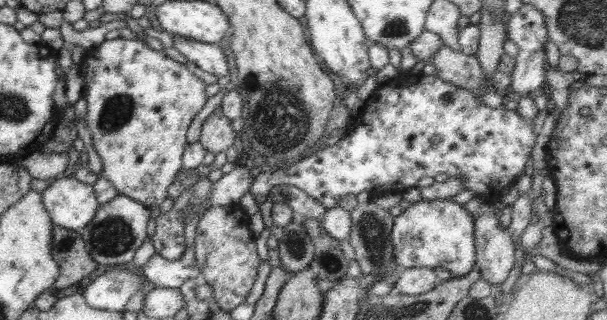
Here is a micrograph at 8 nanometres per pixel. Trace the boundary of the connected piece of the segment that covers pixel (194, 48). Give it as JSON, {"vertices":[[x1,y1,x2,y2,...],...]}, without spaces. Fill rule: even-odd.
{"vertices":[[172,35,175,50,179,50,187,60,195,62,201,70,213,74,218,79,229,74,226,57,220,44,205,44,186,36]]}

